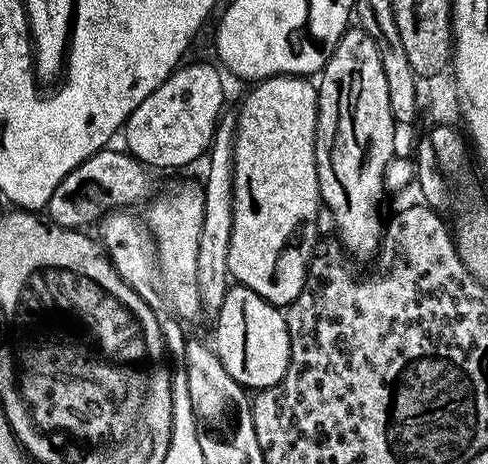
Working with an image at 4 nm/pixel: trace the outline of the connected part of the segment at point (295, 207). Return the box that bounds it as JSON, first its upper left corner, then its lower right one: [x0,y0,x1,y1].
[228,74,319,308]

